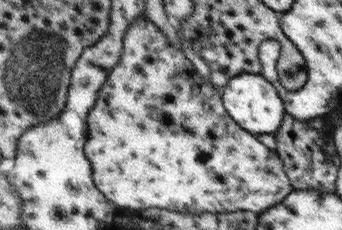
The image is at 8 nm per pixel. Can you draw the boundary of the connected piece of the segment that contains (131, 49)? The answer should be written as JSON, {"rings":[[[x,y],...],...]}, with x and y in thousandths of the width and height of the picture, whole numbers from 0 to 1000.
{"rings":[[[404,70],[377,122],[368,122],[363,213],[345,278],[327,300],[287,404],[287,439],[257,500],[257,613],[246,643],[251,683],[269,704],[272,787],[310,857],[345,900],[365,909],[468,904],[526,926],[614,926],[731,917],[760,930],[798,891],[819,887],[836,865],[836,848],[854,830],[851,787],[830,735],[830,700],[816,665],[789,657],[778,630],[766,630],[728,565],[708,561],[693,530],[673,509],[670,487],[649,465],[649,413],[632,396],[614,352],[602,352],[573,300],[561,300],[561,274],[538,248],[526,213],[515,213],[491,161],[427,74]]]}

